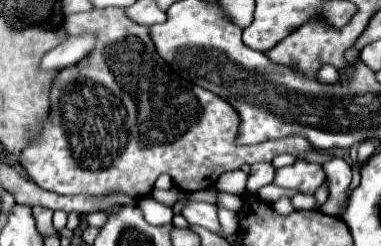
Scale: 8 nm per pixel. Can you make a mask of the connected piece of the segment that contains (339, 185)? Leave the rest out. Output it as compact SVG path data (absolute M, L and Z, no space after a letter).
M334 157L322 165L330 181L330 215L339 215L340 204L344 205L352 181L352 169L344 159Z

